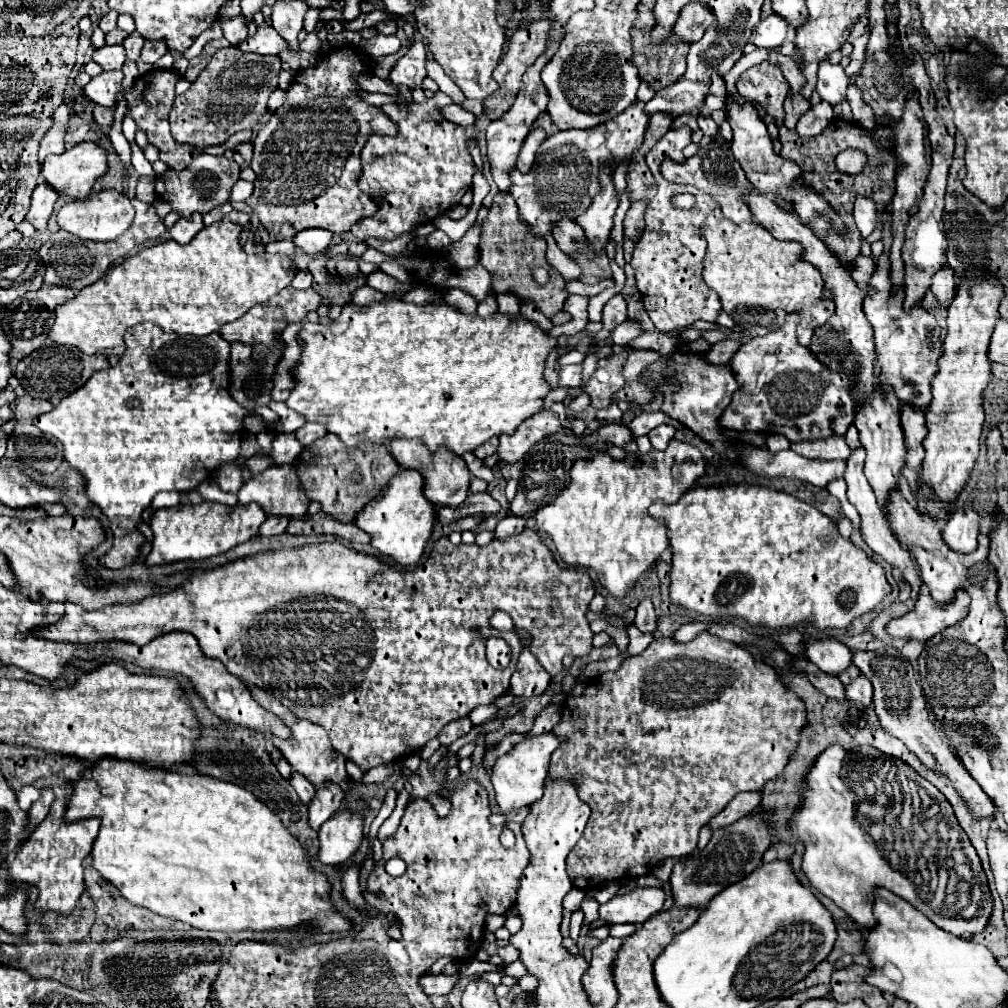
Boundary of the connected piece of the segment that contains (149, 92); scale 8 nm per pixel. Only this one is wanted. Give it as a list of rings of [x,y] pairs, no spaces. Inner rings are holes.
[[[150,70],[148,74],[140,76],[136,80],[134,88],[126,94],[126,98],[128,98],[128,114],[136,120],[138,128],[148,134],[150,144],[154,144],[160,150],[160,160],[166,162],[172,170],[184,170],[184,168],[188,168],[188,164],[192,162],[192,158],[198,156],[198,154],[208,153],[222,156],[226,150],[234,149],[234,134],[225,144],[204,149],[194,148],[194,146],[182,146],[182,144],[174,142],[174,138],[170,134],[170,124],[168,124],[168,114],[170,114],[172,102],[176,98],[174,84],[176,84],[176,72],[174,70]]]

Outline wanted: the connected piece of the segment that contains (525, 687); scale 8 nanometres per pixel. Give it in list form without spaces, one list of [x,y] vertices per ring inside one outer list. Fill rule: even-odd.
[[[517,630],[521,637],[523,650],[518,658],[518,670],[512,676],[510,692],[518,698],[532,698],[542,694],[550,684],[550,674],[540,666],[536,657],[530,652],[528,645],[531,635],[527,630]]]

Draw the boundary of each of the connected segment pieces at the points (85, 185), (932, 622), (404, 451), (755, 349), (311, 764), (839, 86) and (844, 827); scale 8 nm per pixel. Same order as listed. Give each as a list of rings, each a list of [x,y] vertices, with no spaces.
[[[80,142],[60,156],[46,156],[42,176],[60,194],[70,198],[88,198],[94,182],[108,170],[106,150],[96,142]]]
[[[922,586],[916,608],[912,608],[908,614],[900,618],[890,620],[886,632],[898,638],[930,640],[944,628],[958,624],[968,614],[968,604],[970,596],[964,590],[958,590],[952,602],[940,604],[934,598],[930,598],[930,592],[926,590],[926,586]]]
[[[394,438],[390,442],[392,454],[396,460],[400,460],[402,468],[414,468],[424,476],[424,494],[430,502],[438,504],[438,506],[460,506],[466,496],[468,496],[468,488],[470,488],[470,472],[464,464],[464,460],[460,456],[456,456],[454,452],[446,450],[446,448],[438,448],[436,452],[428,450],[418,438],[408,440],[408,438]]]
[[[790,314],[782,328],[766,336],[756,336],[734,354],[730,368],[744,386],[734,392],[728,410],[720,418],[724,428],[760,434],[780,432],[790,442],[846,434],[854,418],[854,402],[848,392],[850,378],[844,370],[830,370],[824,366],[798,342],[798,322],[800,316]]]
[[[248,684],[248,688],[250,688],[250,692],[254,692],[254,694],[252,694],[254,700],[256,700],[262,708],[270,710],[274,716],[278,716],[278,718],[290,728],[290,732],[292,732],[290,740],[280,740],[280,738],[276,738],[276,736],[272,736],[274,746],[284,754],[284,758],[290,762],[290,766],[292,766],[294,770],[298,770],[300,774],[306,774],[306,778],[310,778],[310,782],[312,782],[314,786],[322,786],[322,782],[342,782],[342,788],[348,790],[348,780],[350,780],[350,778],[348,778],[346,768],[344,768],[344,762],[346,762],[346,760],[344,760],[342,754],[334,752],[326,730],[322,730],[322,726],[316,726],[316,724],[312,724],[312,722],[308,722],[308,720],[298,718],[298,716],[292,714],[288,708],[284,708],[272,694],[268,694],[266,690],[262,690],[262,688],[258,688],[258,686],[252,686],[252,684]]]
[[[822,60],[816,84],[816,92],[820,94],[820,98],[834,106],[844,102],[846,90],[848,90],[848,78],[844,74],[844,68],[840,64],[834,66],[828,60]]]
[[[830,746],[826,752],[820,754],[820,758],[814,762],[814,766],[806,774],[806,788],[804,788],[804,806],[794,814],[792,820],[792,834],[800,838],[806,844],[804,862],[802,868],[812,882],[816,890],[820,890],[824,896],[836,902],[838,908],[842,908],[860,928],[874,928],[876,920],[872,914],[874,904],[874,892],[878,888],[886,888],[892,894],[908,900],[914,908],[924,912],[936,926],[940,926],[946,932],[952,932],[954,936],[964,938],[966,934],[980,934],[984,932],[993,903],[990,893],[982,889],[982,914],[972,920],[951,918],[936,914],[926,902],[918,898],[918,892],[914,890],[912,878],[902,874],[892,866],[892,862],[884,856],[880,844],[862,828],[860,824],[860,796],[882,796],[884,794],[884,782],[878,782],[878,774],[886,774],[882,770],[882,762],[888,756],[874,750],[874,748],[858,748],[858,750],[844,750],[842,746]]]

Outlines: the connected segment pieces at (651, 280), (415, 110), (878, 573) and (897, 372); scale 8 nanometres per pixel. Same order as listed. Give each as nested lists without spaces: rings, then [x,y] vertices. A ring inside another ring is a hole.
[[[682,126],[678,130],[668,130],[660,138],[660,142],[646,154],[646,164],[656,178],[658,192],[648,202],[644,234],[636,242],[634,256],[630,262],[632,268],[636,270],[636,284],[642,294],[644,310],[648,312],[654,326],[662,332],[670,332],[676,328],[688,328],[696,320],[716,322],[718,314],[722,310],[718,294],[714,290],[710,290],[702,280],[702,270],[704,270],[702,260],[704,260],[706,242],[704,242],[700,228],[702,228],[706,214],[674,208],[672,198],[680,192],[688,192],[688,186],[672,184],[672,182],[664,180],[664,176],[658,170],[660,162],[664,158],[672,158],[676,162],[684,160],[682,150],[690,144],[690,136],[692,136],[692,130],[688,126]]]
[[[436,92],[436,96],[428,98],[426,102],[408,102],[408,104],[386,104],[384,112],[398,124],[400,132],[396,138],[390,136],[370,136],[362,150],[362,178],[360,178],[360,190],[370,194],[374,200],[380,202],[378,212],[372,218],[364,218],[362,222],[352,226],[352,234],[358,240],[366,240],[370,236],[380,240],[394,240],[402,232],[408,232],[414,226],[432,222],[438,214],[448,212],[452,206],[460,204],[460,198],[472,188],[472,176],[474,176],[474,162],[468,152],[468,142],[478,140],[476,126],[456,126],[448,122],[442,116],[442,108],[450,104],[450,98],[442,92]]]
[[[734,484],[734,486],[724,486],[724,488],[696,488],[686,492],[674,506],[664,506],[662,510],[651,505],[649,513],[654,518],[666,518],[668,522],[668,540],[672,546],[672,572],[670,572],[670,598],[676,604],[682,604],[694,612],[706,614],[706,616],[742,616],[746,618],[750,624],[758,624],[758,626],[768,626],[772,630],[778,628],[788,628],[788,626],[796,626],[802,622],[812,624],[816,630],[822,628],[846,628],[854,618],[862,616],[864,612],[874,610],[882,598],[886,594],[890,594],[890,584],[884,576],[884,568],[880,564],[876,564],[872,558],[866,556],[866,552],[862,548],[858,548],[856,544],[852,544],[850,540],[842,538],[838,532],[838,526],[834,520],[830,520],[826,514],[818,512],[814,506],[800,502],[798,498],[784,494],[784,492],[776,492],[758,484]]]
[[[884,210],[884,228],[882,228],[882,244],[884,252],[878,258],[876,272],[872,274],[864,298],[864,314],[874,328],[876,338],[876,366],[880,382],[892,386],[896,398],[900,402],[910,402],[914,406],[926,408],[930,404],[930,380],[938,372],[938,358],[942,356],[940,342],[940,324],[934,314],[924,310],[924,306],[916,304],[910,310],[904,308],[904,288],[894,292],[894,284],[890,280],[890,212]]]

